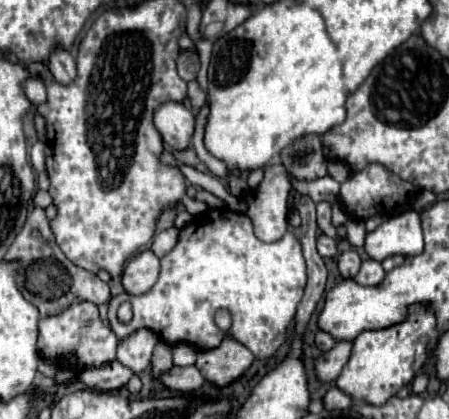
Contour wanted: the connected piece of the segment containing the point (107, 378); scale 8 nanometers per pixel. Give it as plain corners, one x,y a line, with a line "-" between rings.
112,361
100,369
84,369
80,373
80,381
90,387
90,389
100,389
100,391
114,391
126,387
126,383
136,375
132,369
124,367
118,361

